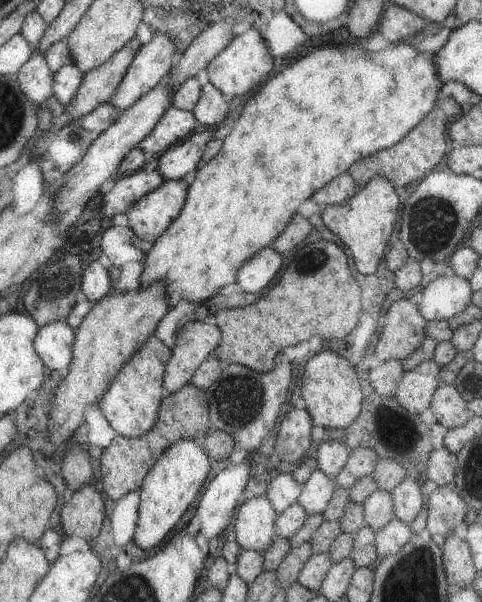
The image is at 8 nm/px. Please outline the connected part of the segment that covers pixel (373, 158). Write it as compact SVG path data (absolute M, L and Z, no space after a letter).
M452 98L435 99L431 110L399 142L357 160L346 171L357 188L367 184L374 176L386 178L394 188L407 186L409 182L415 182L415 180L420 181L445 154L445 128L460 113L460 104L457 104Z

